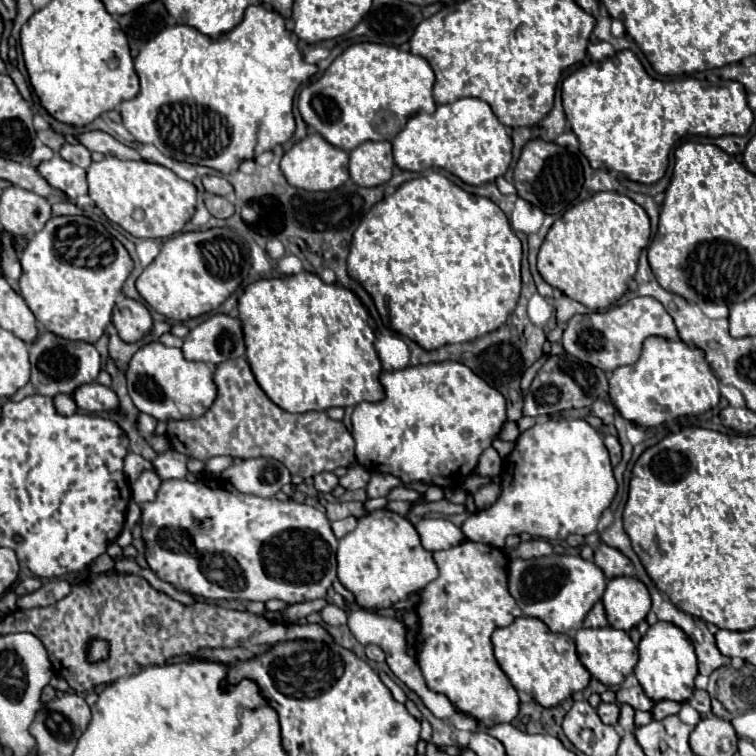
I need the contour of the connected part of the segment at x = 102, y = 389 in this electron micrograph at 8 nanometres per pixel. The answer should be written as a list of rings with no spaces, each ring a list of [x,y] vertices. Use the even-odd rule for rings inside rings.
[[[85,384],[75,392],[73,400],[77,406],[85,412],[117,412],[119,410],[119,398],[117,394],[101,384]]]

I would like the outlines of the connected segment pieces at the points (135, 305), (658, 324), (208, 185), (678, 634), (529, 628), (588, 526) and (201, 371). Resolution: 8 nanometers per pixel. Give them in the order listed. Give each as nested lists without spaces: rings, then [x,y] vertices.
[[[123,296],[113,308],[113,324],[125,342],[141,340],[153,326],[153,318],[145,304]]]
[[[637,296],[623,306],[609,308],[607,312],[589,312],[589,314],[577,314],[567,322],[567,328],[563,332],[563,348],[597,368],[603,368],[605,372],[613,372],[619,366],[635,364],[641,354],[641,344],[647,336],[663,336],[667,340],[679,340],[677,328],[671,320],[671,316],[665,312],[665,308],[649,296]]]
[[[203,176],[203,186],[207,192],[217,196],[229,196],[233,192],[233,186],[223,176]]]
[[[667,622],[649,626],[647,634],[639,642],[639,662],[635,666],[635,676],[651,700],[687,702],[693,696],[693,680],[697,676],[697,656],[691,640],[687,640],[687,634],[675,624]]]
[[[529,616],[515,618],[513,624],[509,624],[505,628],[497,628],[491,636],[493,648],[495,648],[495,658],[501,666],[501,670],[511,680],[511,684],[519,692],[529,694],[543,708],[559,706],[565,698],[573,696],[575,692],[585,690],[591,680],[589,670],[581,664],[581,660],[577,656],[575,642],[571,638],[567,638],[569,650],[559,654],[555,650],[557,636],[559,634],[549,632],[549,628],[539,618],[529,618]]]
[[[539,420],[533,428],[525,430],[517,442],[513,452],[505,458],[503,476],[501,476],[501,496],[499,500],[483,510],[469,514],[463,522],[461,532],[467,540],[491,544],[495,548],[503,548],[503,542],[509,534],[529,532],[531,536],[539,536],[545,540],[565,540],[569,534],[587,536],[595,532],[601,512],[611,504],[617,492],[617,482],[613,478],[613,468],[609,462],[609,452],[603,442],[603,436],[585,420]]]
[[[151,342],[139,348],[129,360],[125,378],[129,396],[139,412],[145,412],[157,420],[199,418],[217,396],[213,372],[207,368],[207,364],[191,362],[183,356],[181,348],[169,348],[161,342]]]

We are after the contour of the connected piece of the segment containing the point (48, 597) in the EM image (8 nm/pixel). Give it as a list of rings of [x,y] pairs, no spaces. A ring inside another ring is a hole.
[[[49,580],[45,582],[37,592],[25,594],[17,600],[17,608],[39,608],[39,606],[49,606],[55,604],[57,600],[61,600],[63,596],[67,596],[67,592],[71,592],[71,584],[65,580]]]

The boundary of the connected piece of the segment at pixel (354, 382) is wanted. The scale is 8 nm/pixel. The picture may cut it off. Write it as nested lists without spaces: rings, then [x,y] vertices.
[[[311,272],[259,280],[249,284],[239,298],[239,320],[243,320],[251,370],[259,386],[279,408],[287,412],[309,412],[379,402],[385,398],[385,390],[379,382],[381,360],[375,350],[375,332],[369,326],[369,312],[349,288],[325,284]]]

